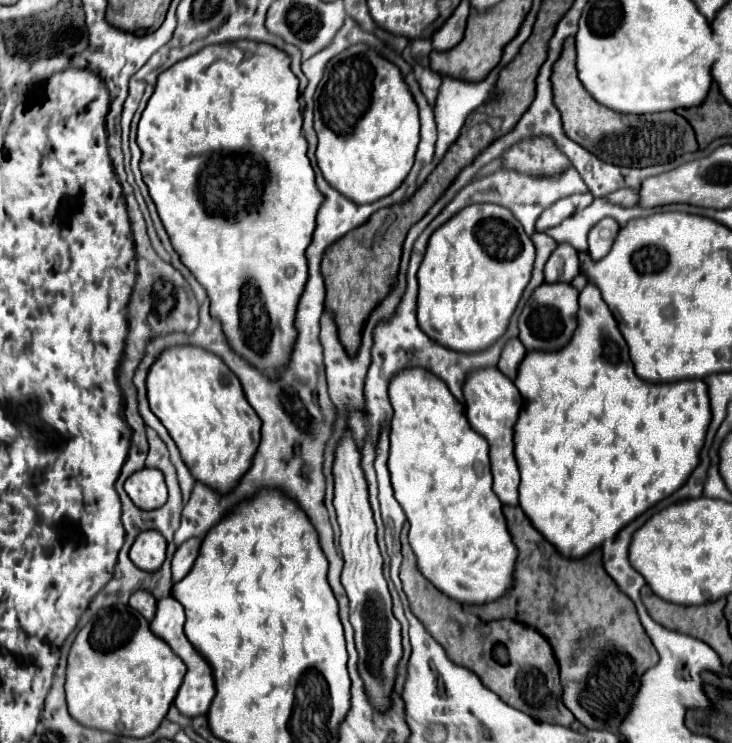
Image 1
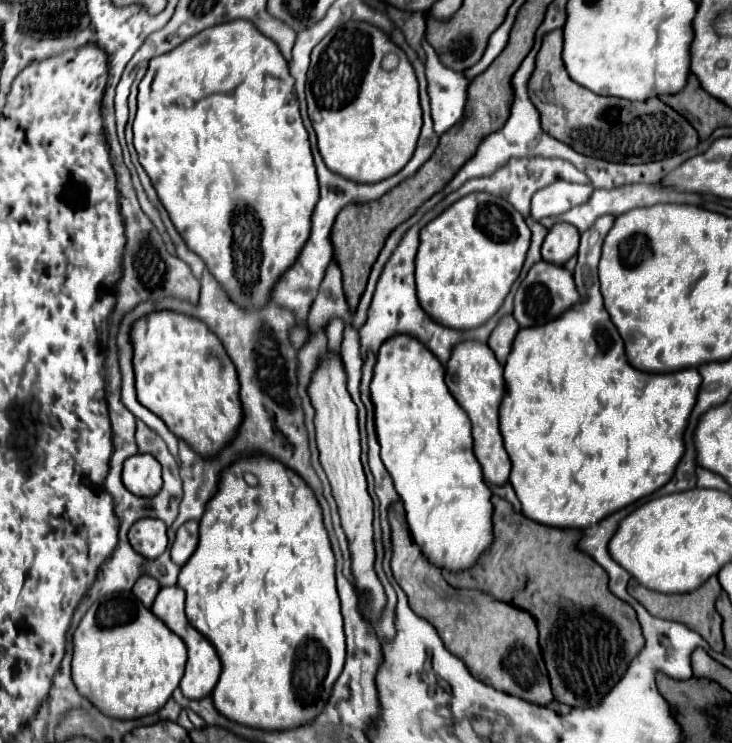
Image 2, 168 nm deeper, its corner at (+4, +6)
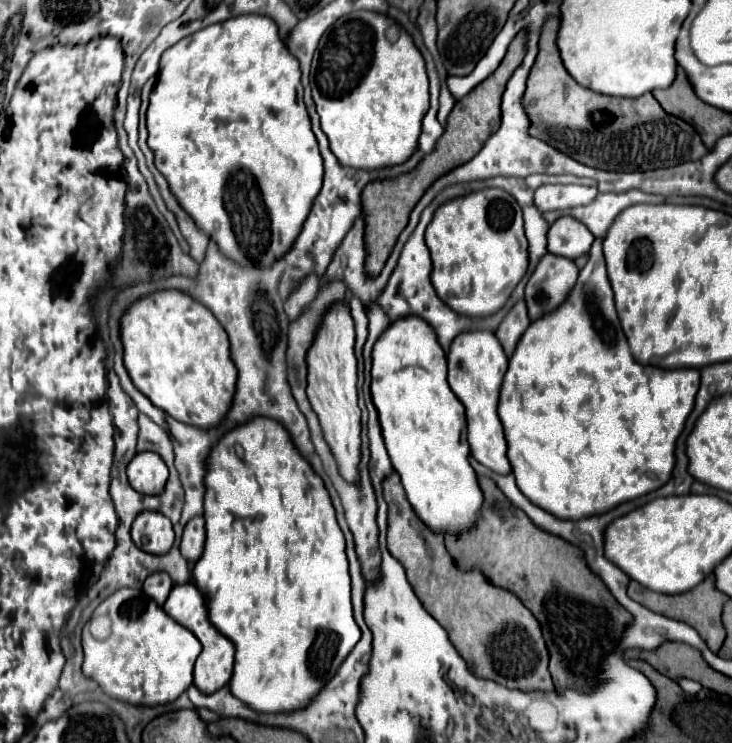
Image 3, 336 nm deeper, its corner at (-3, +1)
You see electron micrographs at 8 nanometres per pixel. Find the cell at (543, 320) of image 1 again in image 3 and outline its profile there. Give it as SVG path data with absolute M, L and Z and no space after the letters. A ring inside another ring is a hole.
M545 253L525 287L529 319L535 321L555 311L567 299L577 281L577 275L579 269L571 259Z

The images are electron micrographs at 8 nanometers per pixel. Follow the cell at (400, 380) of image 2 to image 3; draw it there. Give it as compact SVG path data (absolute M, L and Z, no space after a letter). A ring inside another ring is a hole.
M409 315L391 323L373 345L373 367L371 367L371 395L379 411L385 447L391 463L401 475L407 499L417 515L435 531L467 531L479 517L483 503L481 489L473 467L469 465L469 443L465 407L459 403L447 383L447 357L435 339L429 323L423 323L417 315Z

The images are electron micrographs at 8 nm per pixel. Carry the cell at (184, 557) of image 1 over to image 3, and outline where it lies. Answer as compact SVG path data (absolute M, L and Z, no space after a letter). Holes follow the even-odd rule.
M199 515L185 525L179 549L187 561L197 561L203 553L203 545L205 545L205 519Z

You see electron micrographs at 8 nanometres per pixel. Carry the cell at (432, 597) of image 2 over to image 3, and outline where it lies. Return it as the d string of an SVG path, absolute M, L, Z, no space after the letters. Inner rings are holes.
M397 471L383 481L383 497L389 505L387 549L405 567L415 595L449 633L451 643L467 661L471 673L509 689L551 691L553 681L547 669L549 651L533 613L515 593L491 585L479 569L463 571L453 563L443 535L431 531L413 511Z

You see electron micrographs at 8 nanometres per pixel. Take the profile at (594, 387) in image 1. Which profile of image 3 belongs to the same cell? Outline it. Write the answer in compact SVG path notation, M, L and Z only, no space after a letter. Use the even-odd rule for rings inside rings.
M595 239L589 261L579 272L579 279L575 287L571 289L569 299L559 307L559 311L553 311L547 315L547 319L539 319L539 323L531 323L527 331L523 333L523 339L519 339L519 347L515 349L515 355L511 355L508 368L503 377L501 395L499 395L499 417L505 429L507 439L507 457L511 463L511 471L517 479L517 487L539 507L545 511L551 511L559 519L579 519L587 515L599 515L603 511L613 509L615 505L635 499L639 495L645 495L653 489L659 489L665 485L671 477L673 465L675 465L675 441L679 433L683 431L683 423L687 415L693 409L695 393L699 389L699 369L679 369L679 371L663 371L659 367L645 367L637 363L629 351L627 339L623 335L623 329L619 325L619 317L613 303L613 291L607 279L607 269L603 251L601 251L601 239Z

